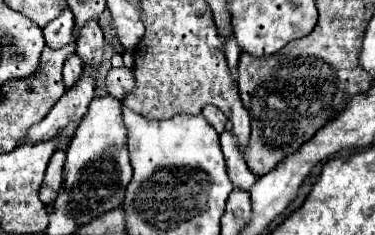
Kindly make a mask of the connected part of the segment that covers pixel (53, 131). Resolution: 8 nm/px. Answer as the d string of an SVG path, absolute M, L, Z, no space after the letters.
M85 70L79 84L75 84L75 88L67 90L57 100L57 104L49 110L49 114L39 124L35 124L27 130L27 136L19 144L39 144L45 140L53 140L63 126L67 126L71 122L79 122L85 116L85 112L93 100L93 90L95 90L93 78Z

